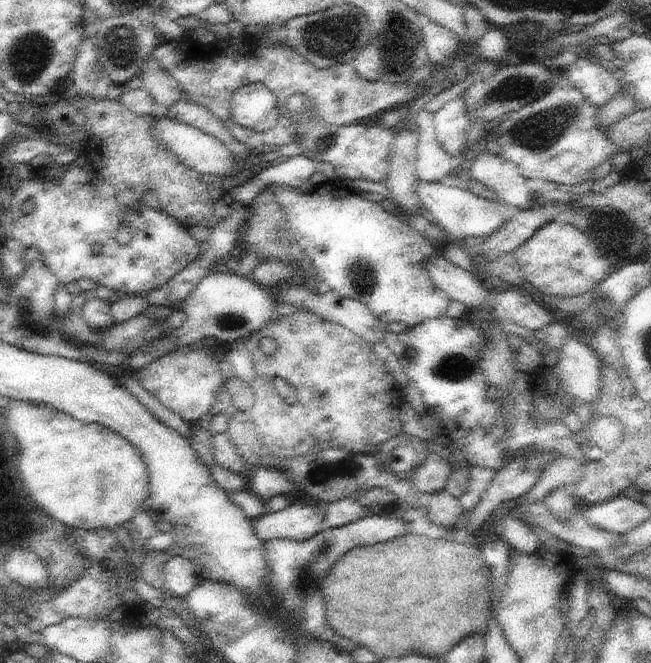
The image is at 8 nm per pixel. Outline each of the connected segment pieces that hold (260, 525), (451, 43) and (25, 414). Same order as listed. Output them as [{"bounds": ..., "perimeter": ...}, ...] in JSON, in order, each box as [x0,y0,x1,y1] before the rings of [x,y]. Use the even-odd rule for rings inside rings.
[{"bounds":[251,504,325,542],"perimeter":[[[289,504],[281,512],[261,514],[251,522],[251,526],[261,542],[267,540],[303,542],[323,530],[323,520],[325,520],[323,506]]]},{"bounds":[421,22,461,68],"perimeter":[[[423,22],[421,40],[425,46],[427,60],[431,64],[435,64],[437,68],[443,68],[453,58],[457,58],[457,46],[461,46],[461,42],[457,40],[457,36],[451,30],[447,30],[445,26],[435,24],[435,22]]]},{"bounds":[3,400,149,532],"perimeter":[[[9,400],[3,410],[7,430],[19,442],[19,474],[31,498],[51,512],[57,520],[73,528],[103,528],[113,532],[117,526],[129,526],[133,516],[147,508],[149,472],[135,446],[101,424],[83,424],[51,406]]]}]

